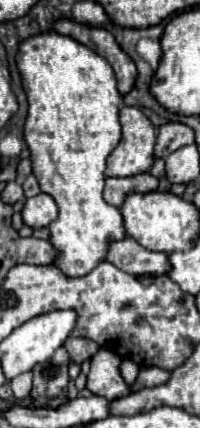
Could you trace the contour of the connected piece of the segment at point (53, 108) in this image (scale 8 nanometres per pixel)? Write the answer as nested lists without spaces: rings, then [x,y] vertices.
[[[54,30],[30,36],[20,42],[16,54],[16,66],[22,76],[22,84],[28,96],[28,116],[24,124],[24,140],[30,150],[32,170],[38,178],[42,192],[50,194],[58,204],[58,220],[50,224],[50,242],[58,250],[56,266],[66,276],[86,276],[98,262],[106,260],[106,252],[112,240],[122,240],[124,220],[118,208],[112,208],[102,198],[104,188],[104,168],[108,154],[120,142],[120,122],[118,122],[118,104],[122,96],[116,90],[116,78],[110,64],[98,56],[94,50],[78,44],[70,36],[62,36]]]

